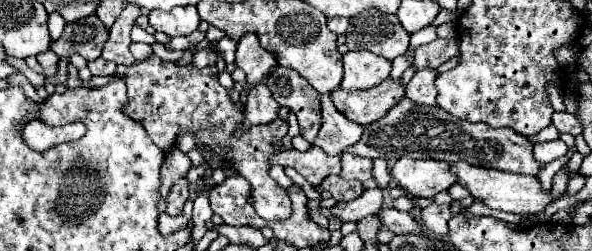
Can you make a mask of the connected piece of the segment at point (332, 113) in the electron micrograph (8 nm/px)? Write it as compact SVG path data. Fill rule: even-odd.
M320 94L322 104L322 128L312 142L312 146L322 148L330 156L340 156L348 146L356 144L364 128L356 122L350 122L342 112L334 108L332 94Z

